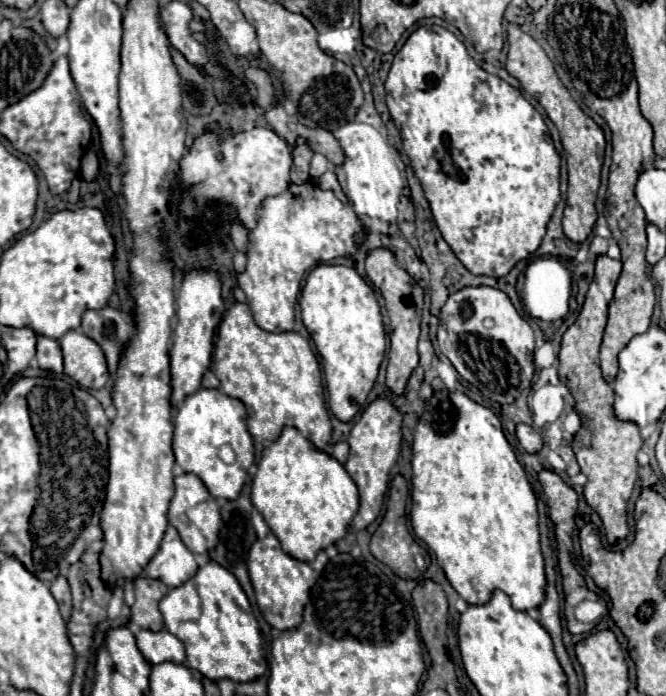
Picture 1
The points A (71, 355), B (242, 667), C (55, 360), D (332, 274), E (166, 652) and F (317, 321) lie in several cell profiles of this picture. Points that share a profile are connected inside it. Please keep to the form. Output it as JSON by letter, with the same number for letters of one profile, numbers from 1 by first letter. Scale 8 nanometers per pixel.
{"A":1,"B":2,"C":3,"D":4,"E":5,"F":4}

